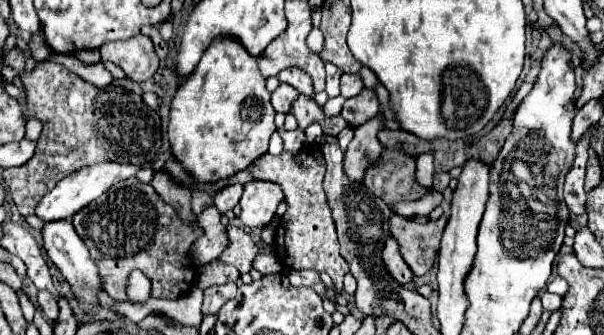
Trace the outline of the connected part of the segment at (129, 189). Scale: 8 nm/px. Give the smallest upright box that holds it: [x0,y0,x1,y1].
[73,177,203,301]

